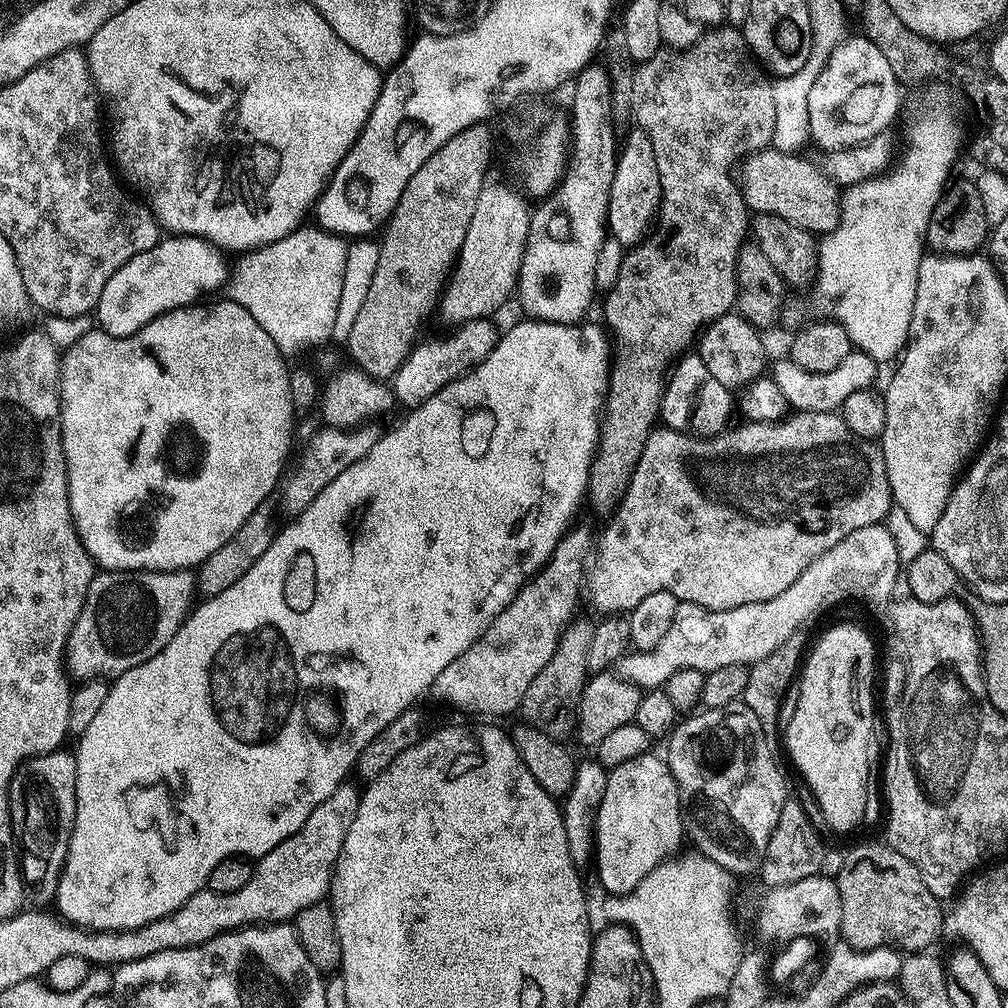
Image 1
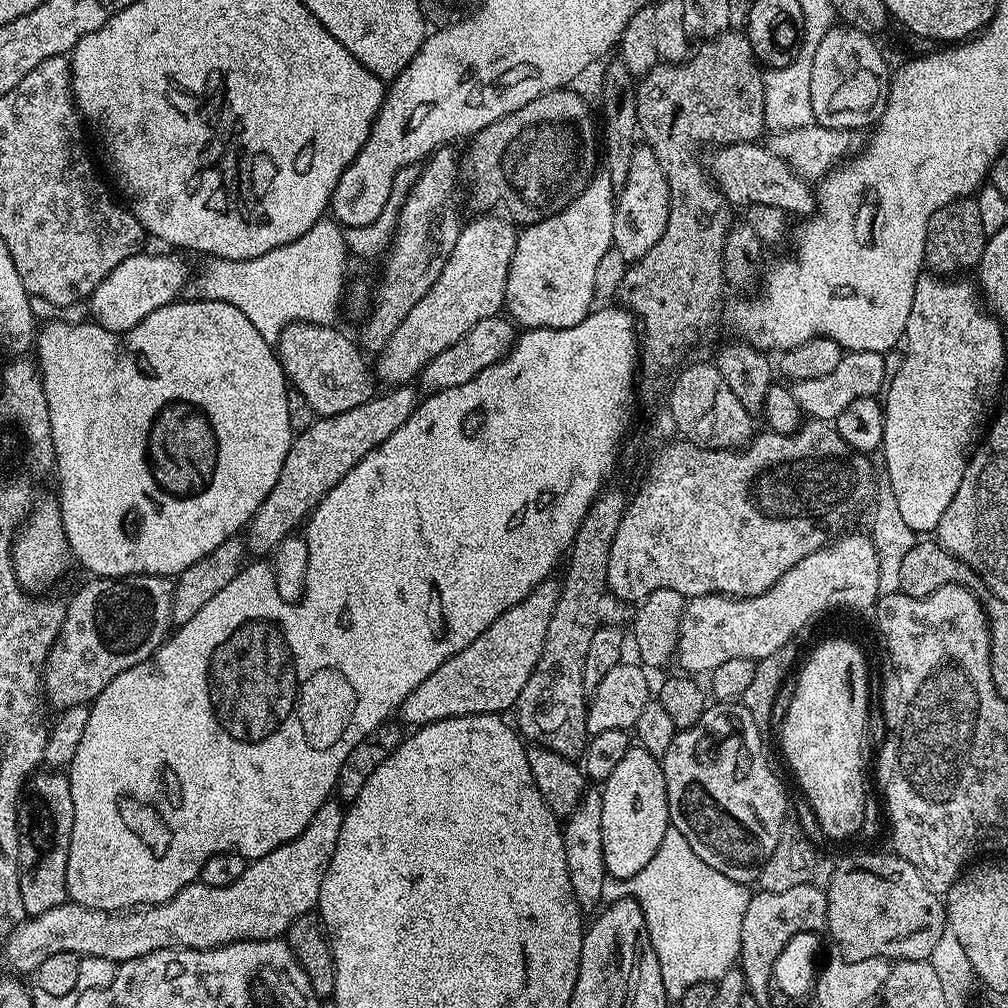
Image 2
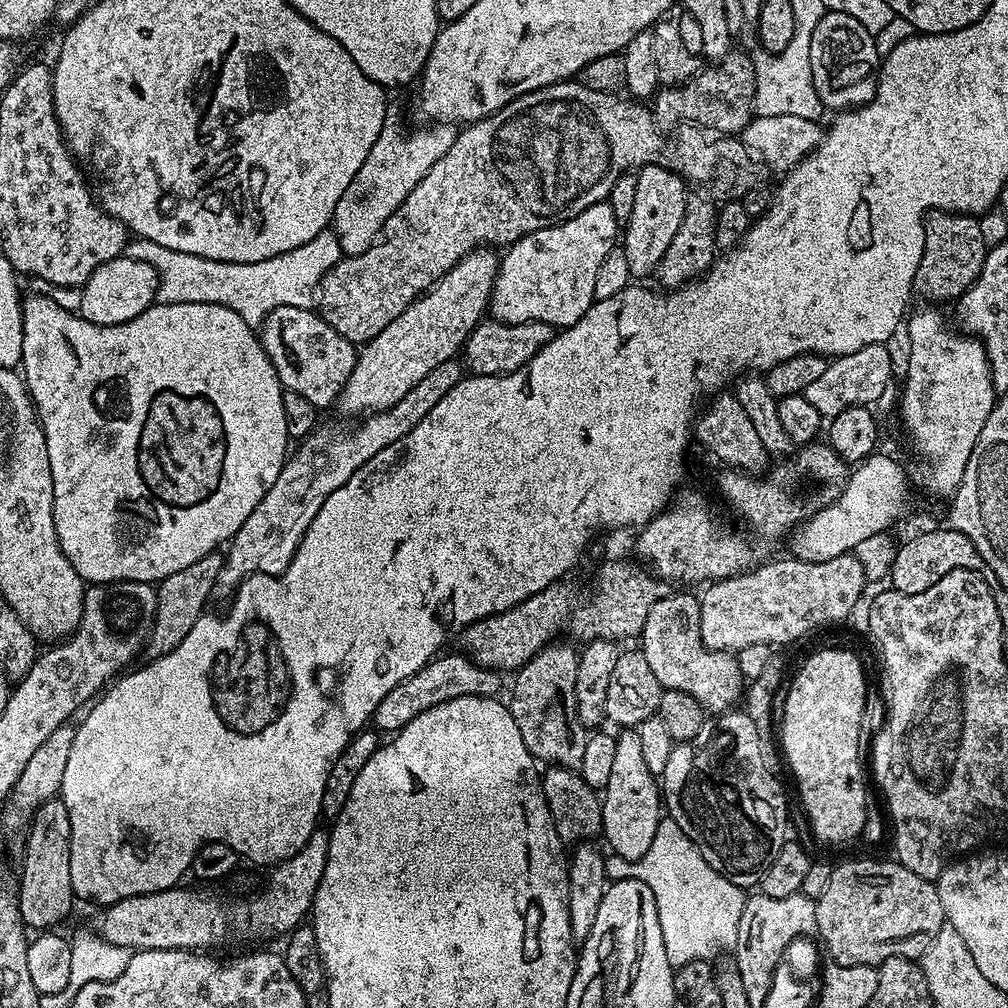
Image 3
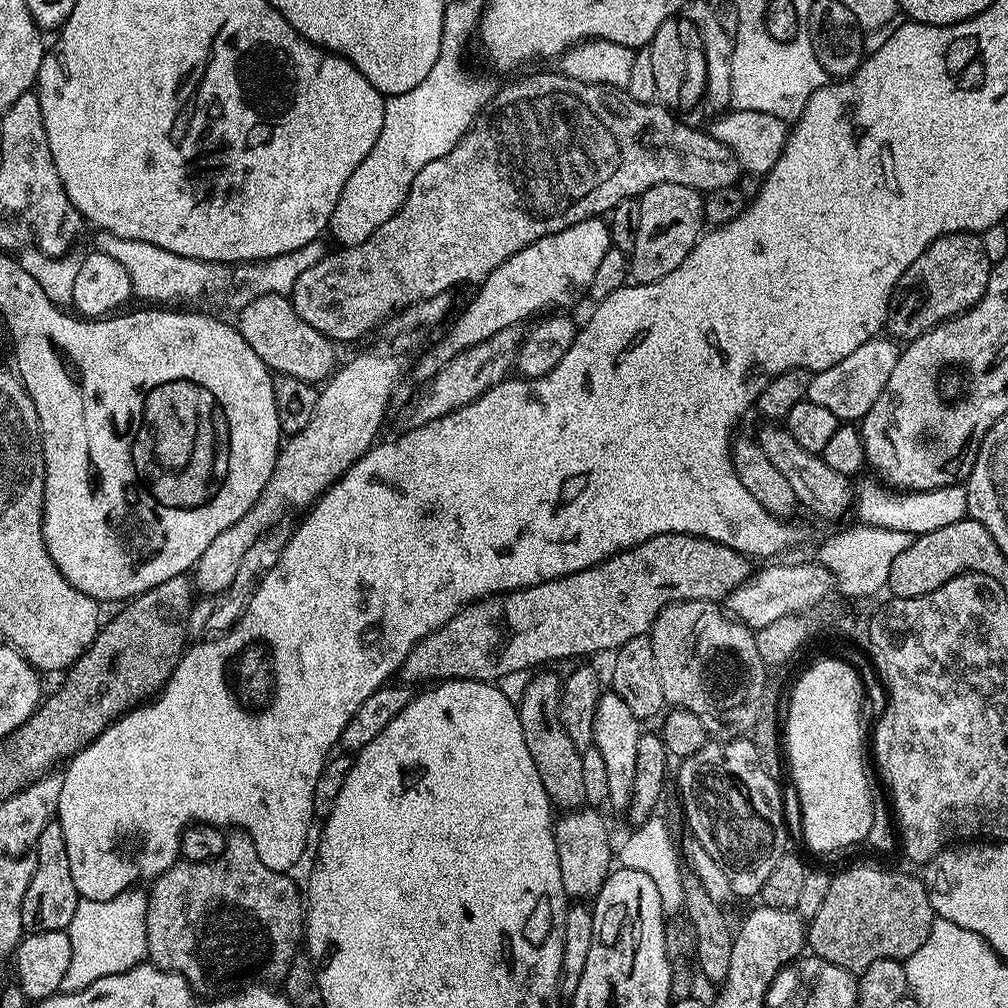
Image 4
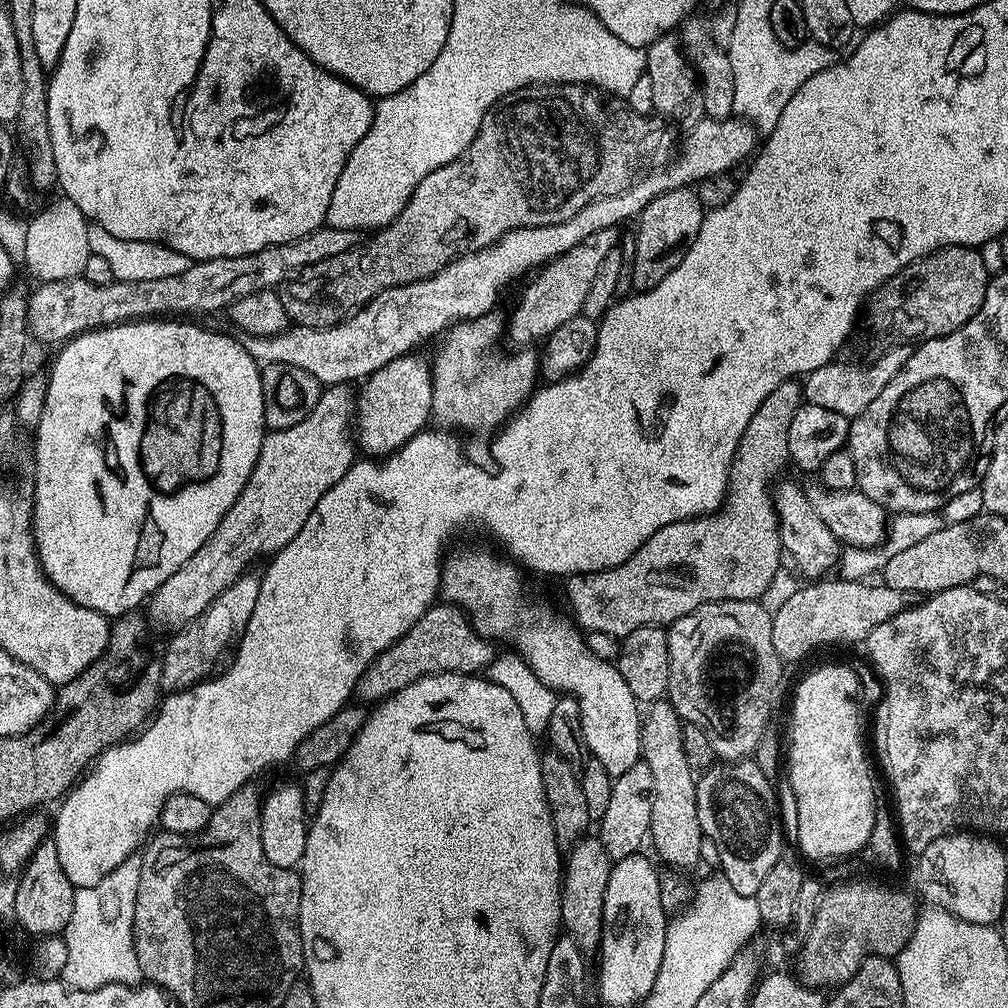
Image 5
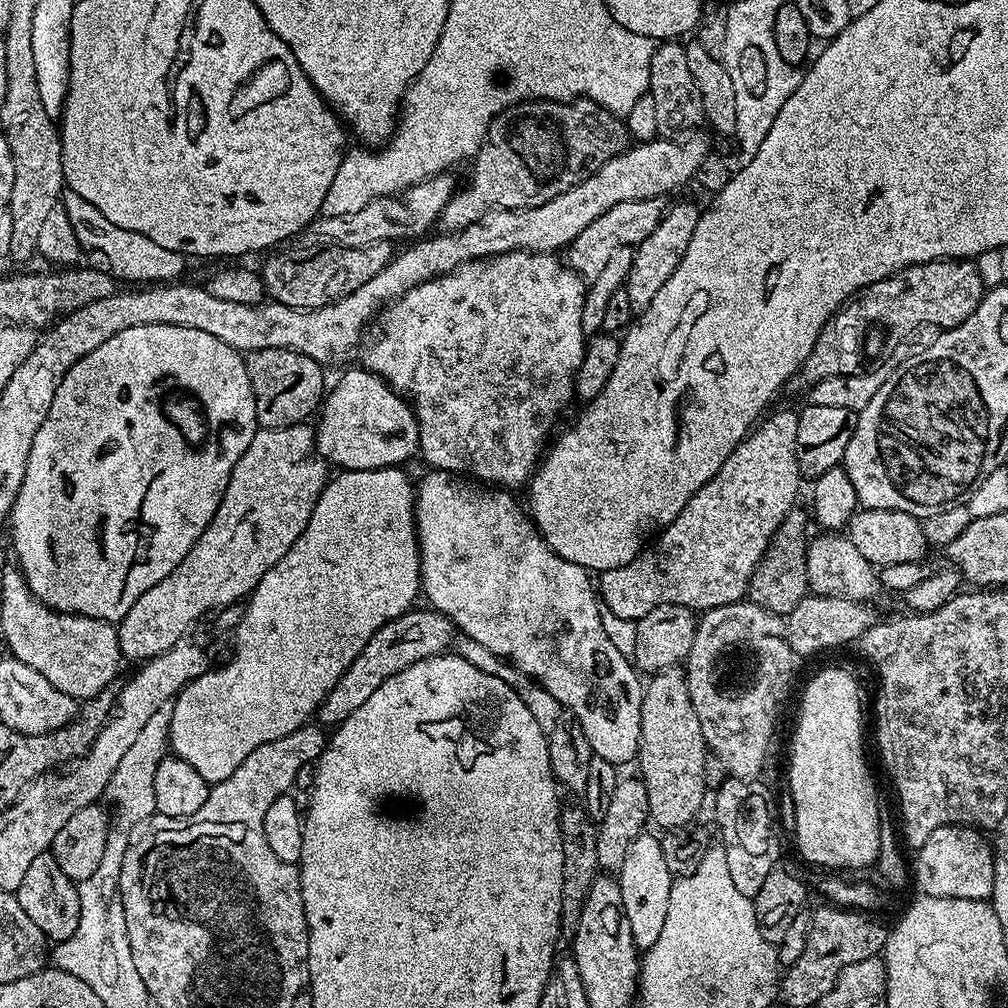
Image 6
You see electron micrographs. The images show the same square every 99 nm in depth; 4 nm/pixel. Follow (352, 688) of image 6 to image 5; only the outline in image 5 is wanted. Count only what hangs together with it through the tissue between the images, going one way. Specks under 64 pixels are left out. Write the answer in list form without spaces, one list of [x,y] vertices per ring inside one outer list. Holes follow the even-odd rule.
[[[437,602],[426,610],[426,614],[422,614],[422,618],[418,618],[418,622],[414,622],[414,626],[410,626],[410,630],[406,630],[406,634],[402,634],[402,638],[398,638],[389,648],[382,650],[382,654],[378,654],[378,658],[374,658],[374,662],[366,666],[362,678],[358,678],[356,683],[355,699],[365,700],[365,702],[360,702],[368,706],[375,705],[398,690],[408,689],[410,682],[423,676],[433,676],[435,672],[483,673],[498,655],[497,649],[492,649],[492,645],[494,645],[493,641],[481,635],[479,630],[472,625],[464,609],[451,602]]]

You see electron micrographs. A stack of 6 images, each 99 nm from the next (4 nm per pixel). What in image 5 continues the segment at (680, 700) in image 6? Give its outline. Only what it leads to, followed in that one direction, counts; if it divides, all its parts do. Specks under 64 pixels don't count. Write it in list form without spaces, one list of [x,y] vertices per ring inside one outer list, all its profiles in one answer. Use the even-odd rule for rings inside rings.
[[[661,698],[647,709],[640,730],[640,751],[643,763],[650,766],[654,774],[652,791],[652,813],[650,814],[650,844],[665,861],[667,867],[689,870],[700,860],[700,847],[706,844],[704,831],[698,822],[696,801],[697,773],[684,749],[684,724],[674,706]]]

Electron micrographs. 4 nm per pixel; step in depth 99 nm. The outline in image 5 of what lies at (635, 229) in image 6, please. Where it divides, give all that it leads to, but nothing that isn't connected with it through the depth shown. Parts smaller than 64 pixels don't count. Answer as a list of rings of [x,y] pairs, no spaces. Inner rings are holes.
[[[616,228],[598,230],[596,234],[590,234],[583,244],[574,246],[539,269],[527,281],[529,284],[525,286],[512,318],[506,322],[506,340],[508,336],[509,342],[516,344],[512,346],[524,350],[532,346],[535,340],[543,341],[551,332],[558,330],[562,322],[570,322],[570,318],[581,315],[586,294],[590,294],[590,286],[594,286],[594,278],[598,278],[602,262],[613,255],[620,238],[621,233]]]

